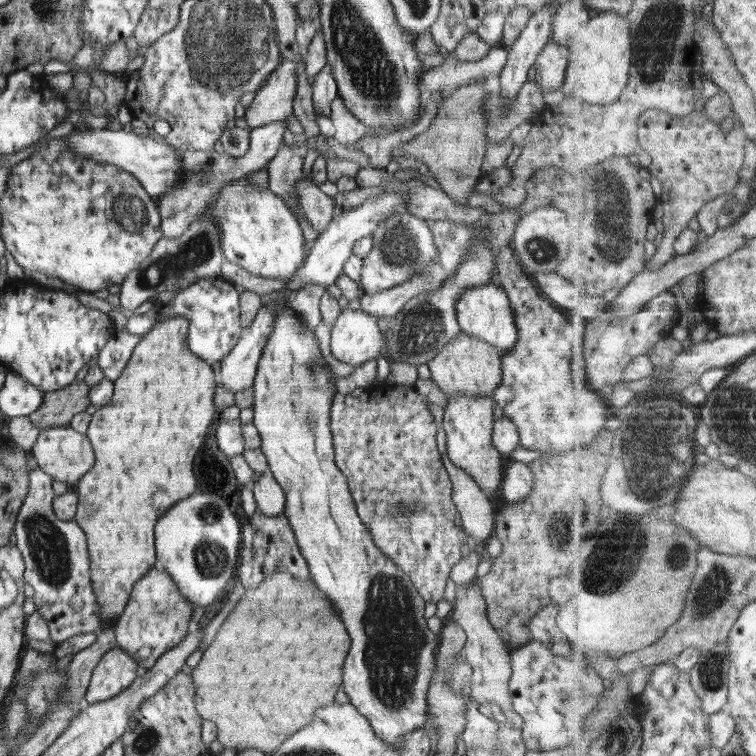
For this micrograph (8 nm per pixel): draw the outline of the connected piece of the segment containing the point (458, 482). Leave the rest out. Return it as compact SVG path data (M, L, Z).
M446 452L441 462L452 482L452 502L456 504L465 532L476 540L478 548L484 550L495 528L496 511L492 503L481 491L472 476L451 464Z

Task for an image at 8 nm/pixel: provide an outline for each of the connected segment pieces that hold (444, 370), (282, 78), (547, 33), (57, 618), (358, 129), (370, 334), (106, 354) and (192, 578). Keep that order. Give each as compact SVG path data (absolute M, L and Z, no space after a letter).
M461 331L454 340L442 346L442 350L427 365L431 380L442 389L446 397L461 393L466 397L493 399L494 392L500 387L502 380L502 354L500 348Z
M282 60L270 73L243 116L251 129L285 120L293 114L294 95L298 88L296 71L298 64Z
M554 1L532 11L524 30L507 48L508 61L499 74L502 99L512 101L520 87L531 77L530 70L534 69L538 56L552 37L552 22L559 5L560 1Z
M30 452L27 454L27 460L29 460L29 492L16 518L14 533L16 533L17 547L25 562L24 580L34 588L35 610L46 620L50 638L56 644L64 642L76 634L98 633L103 625L102 618L100 618L100 604L94 594L92 578L90 578L91 560L88 554L86 535L75 521L62 521L57 518L53 510L53 500L56 497L52 490L53 478L39 467Z
M338 96L332 101L330 118L335 126L334 138L340 144L348 146L356 143L362 136L367 134L367 127L364 126L364 123L352 114L352 111L344 105L342 98Z
M344 309L338 315L331 330L331 353L336 360L352 366L360 366L364 362L385 354L386 335L378 326L378 317L364 312L362 309Z
M126 330L113 331L98 354L97 364L104 371L104 378L115 381L122 374L140 338L141 335L128 334Z
M192 494L190 498L174 504L156 524L155 556L157 564L174 580L180 594L198 608L208 608L231 589L237 570L239 551L242 544L241 524L228 502L216 494Z

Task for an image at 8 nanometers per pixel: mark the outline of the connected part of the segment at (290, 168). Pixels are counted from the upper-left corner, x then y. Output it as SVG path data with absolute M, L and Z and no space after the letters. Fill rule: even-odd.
M284 145L279 147L277 154L267 164L268 190L284 200L286 206L294 212L295 218L302 227L302 233L304 233L304 248L310 250L314 240L318 237L318 232L314 228L310 228L310 224L306 222L306 218L300 212L298 198L293 196L293 185L296 181L305 178L302 172L304 156L306 156L304 148Z

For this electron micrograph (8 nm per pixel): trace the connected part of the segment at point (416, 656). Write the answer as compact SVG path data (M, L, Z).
M291 306L286 308L276 308L276 318L274 318L274 326L272 326L272 332L266 340L266 346L262 350L258 360L258 368L256 370L256 376L252 388L255 390L255 400L252 410L254 411L253 426L257 429L257 432L261 436L261 452L267 459L269 465L270 474L276 479L276 482L285 491L285 516L289 521L290 527L295 535L295 540L298 543L302 556L306 559L309 566L309 574L314 578L314 583L320 591L324 591L326 596L332 601L336 610L342 614L342 620L348 628L348 634L352 636L352 648L348 652L348 658L344 662L343 666L343 683L342 688L344 692L350 698L350 704L370 722L376 736L382 738L386 744L390 746L398 746L406 734L423 728L426 722L426 712L428 710L427 705L427 692L433 678L435 671L435 651L439 643L439 635L434 634L424 617L424 608L426 601L422 598L422 595L418 592L418 589L412 583L411 578L404 573L396 563L382 553L378 547L374 544L374 539L369 529L361 522L358 516L357 508L351 495L347 478L342 474L342 471L335 464L335 451L333 450L333 438L330 429L330 410L331 401L335 396L335 375L332 373L330 366L323 358L319 346L318 339L316 338L314 330L308 328L298 316L296 312L292 310Z

